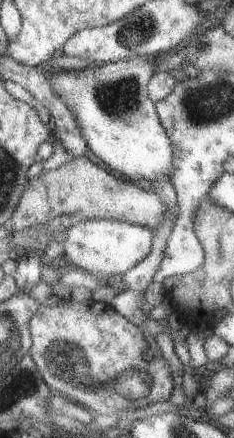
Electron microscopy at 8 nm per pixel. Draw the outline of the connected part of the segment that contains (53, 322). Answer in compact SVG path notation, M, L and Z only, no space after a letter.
M72 299L65 300L59 304L49 306L48 304L42 304L36 315L29 321L29 328L33 335L33 346L29 351L29 354L36 362L40 373L43 375L44 381L51 387L52 393L58 393L65 395L70 399L76 400L86 404L90 409L93 409L98 414L112 414L117 411L130 411L138 407L146 407L150 403L158 403L161 401L168 401L172 395L174 395L174 379L172 379L172 370L168 362L164 360L161 353L155 352L155 355L151 355L152 348L149 347L149 340L147 339L143 329L136 325L133 321L130 321L126 316L123 316L120 312L116 311L113 304L99 301L91 301L85 304L78 303Z

